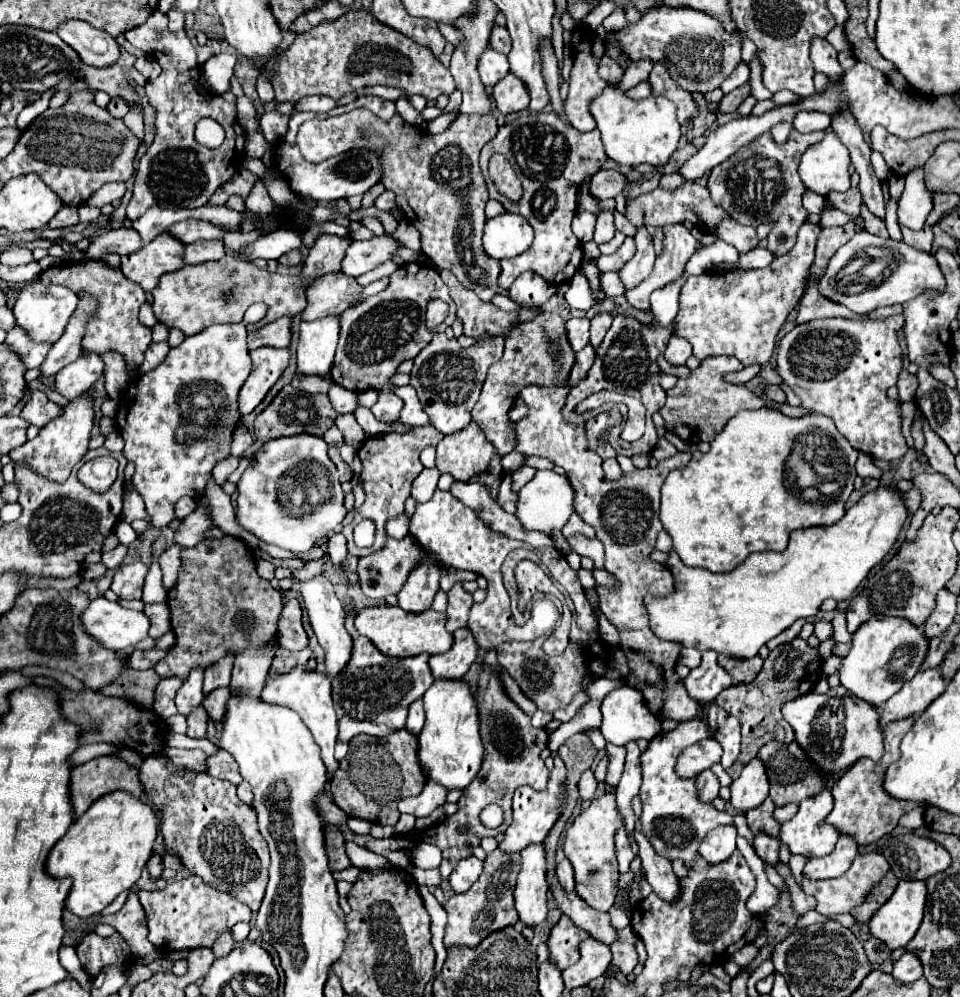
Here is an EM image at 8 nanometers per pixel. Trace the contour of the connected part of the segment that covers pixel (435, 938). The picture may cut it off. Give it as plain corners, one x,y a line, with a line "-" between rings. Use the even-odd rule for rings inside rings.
420,887
420,897
424,901
424,907
426,911
430,913
430,919
432,919
432,945
436,949
436,965
434,965
434,971
440,973
440,967
446,959
446,947
444,947
444,925
446,925
446,911
444,907
436,901
436,897
428,891
428,887

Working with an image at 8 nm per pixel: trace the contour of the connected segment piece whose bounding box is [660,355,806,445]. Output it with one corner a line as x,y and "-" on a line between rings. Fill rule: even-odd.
706,357
698,369
692,371
690,379
680,379
676,383
676,387
672,387
668,391
668,399
666,405
662,407
660,415
666,421
666,429
672,431
674,435
678,435
682,441
686,443
700,443
700,441
712,441
728,423
728,419
732,419
738,411
742,409
758,409
758,407
774,407
786,415
806,415
804,409
800,407
790,407
788,403
772,403
772,401
764,401
760,397
756,397
754,393
750,393
744,385
730,385
722,379
722,375
726,371
740,371
744,369
742,361
738,361
736,357

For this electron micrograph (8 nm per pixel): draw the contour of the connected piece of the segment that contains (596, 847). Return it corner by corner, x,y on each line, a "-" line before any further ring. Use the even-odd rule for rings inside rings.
604,793
574,819
572,827
566,831
564,839
564,853
570,859
574,867
576,877
576,893
582,897
592,909
608,911
614,905
616,893
618,893
618,861
616,861
616,849
614,849
614,837
616,831
624,827
624,819
616,805
614,793

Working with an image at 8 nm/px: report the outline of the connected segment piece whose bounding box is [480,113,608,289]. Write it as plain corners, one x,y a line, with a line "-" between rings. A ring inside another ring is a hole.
534,113
534,117
528,117
528,125
500,127
494,141
488,141
482,147
480,165
482,165
484,175
488,175
488,161
496,153
504,155
510,161
512,169
516,169
516,175
522,181
522,197
516,203
510,201
496,189
494,181
486,177
490,197
500,201
506,207
506,211
524,215
530,221
536,235
532,247
526,253
520,253
518,257
502,261
498,285
502,289
508,289
512,281
524,271
534,271
542,275
546,281
550,281
552,285
570,281
574,273
582,267
580,241
576,239
570,227
576,215
576,193
578,193
580,183
586,177
594,175
608,159
598,129
582,133
574,127
564,125
556,117
556,113
-
520,133
524,133
524,139
516,139
516,135
-
576,251
578,251
578,263
574,261
574,265
570,265
572,255
576,257

